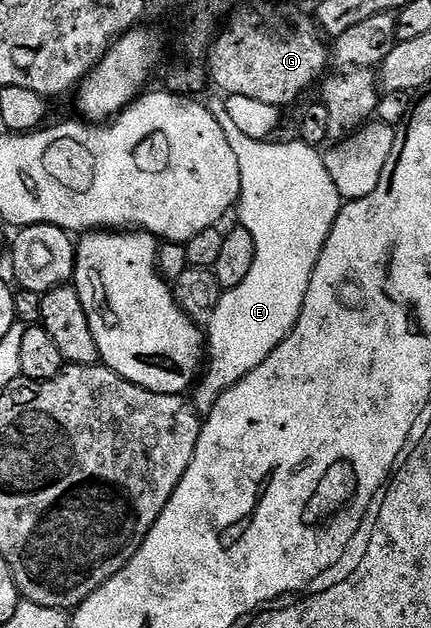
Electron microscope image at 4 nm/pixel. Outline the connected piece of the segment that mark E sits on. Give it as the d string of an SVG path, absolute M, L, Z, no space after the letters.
M227 120L221 121L220 127L222 132L226 132L226 140L230 140L230 148L234 148L234 156L238 156L238 168L240 169L240 200L238 203L240 218L238 218L238 222L246 232L250 232L254 236L256 255L254 256L254 268L250 268L250 276L246 276L246 280L242 280L242 284L238 284L238 288L225 290L221 293L218 308L211 320L206 323L206 369L194 390L194 395L196 394L194 405L200 412L211 410L212 405L218 400L218 396L222 396L222 392L226 392L234 384L238 384L238 380L242 380L242 376L254 372L254 368L258 368L258 364L262 364L262 360L266 360L266 356L270 356L270 352L274 352L274 348L278 348L278 344L282 344L282 340L286 340L286 336L294 329L298 316L302 312L302 304L306 300L306 292L310 288L310 280L314 276L314 268L318 264L322 248L330 236L332 225L340 214L342 205L338 188L334 188L333 171L328 171L328 166L324 163L324 158L320 155L321 151L317 147L308 146L299 140L293 140L293 142L276 142L277 140L255 142L250 140L250 136L246 136L238 128L234 128L234 124L230 124Z

